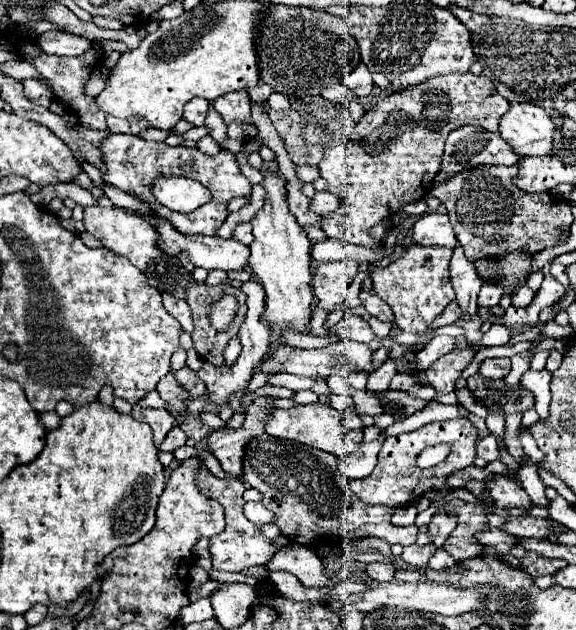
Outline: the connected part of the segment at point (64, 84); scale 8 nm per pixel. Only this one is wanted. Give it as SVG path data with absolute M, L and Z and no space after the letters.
M41 53L37 57L31 57L29 63L35 65L35 69L53 85L53 91L55 91L55 99L59 99L63 105L67 105L69 109L75 111L75 115L79 117L81 125L89 127L89 129L107 129L107 123L105 123L105 117L103 113L93 113L95 111L95 99L87 99L83 95L83 85L87 83L89 79L89 73L93 69L93 65L97 63L99 55L97 53L85 53L81 57L59 57L59 55L47 55L47 53Z

